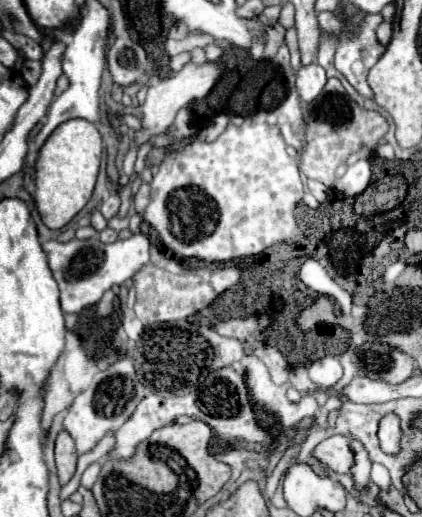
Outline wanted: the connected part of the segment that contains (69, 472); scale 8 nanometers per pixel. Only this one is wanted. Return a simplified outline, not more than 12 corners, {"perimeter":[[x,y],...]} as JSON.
{"perimeter":[[68,432],[56,438],[60,484],[76,472],[76,448]]}

